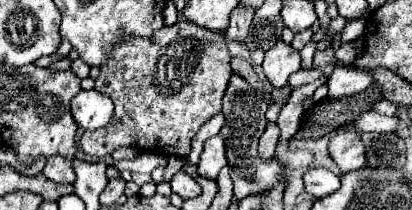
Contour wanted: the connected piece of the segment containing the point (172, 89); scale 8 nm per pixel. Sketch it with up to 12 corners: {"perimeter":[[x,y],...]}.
{"perimeter":[[219,32],[125,38],[95,80],[115,102],[83,152],[185,158],[231,78]]}

